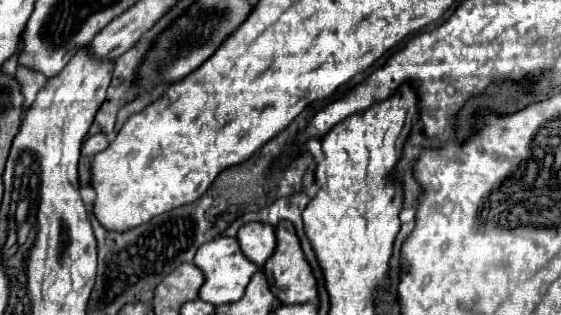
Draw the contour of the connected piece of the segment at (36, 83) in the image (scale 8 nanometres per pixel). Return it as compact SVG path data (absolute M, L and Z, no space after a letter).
M21 65L17 67L16 78L21 85L21 92L25 98L22 106L23 114L21 120L23 120L26 112L35 101L37 93L46 84L47 79L42 73L27 69Z

